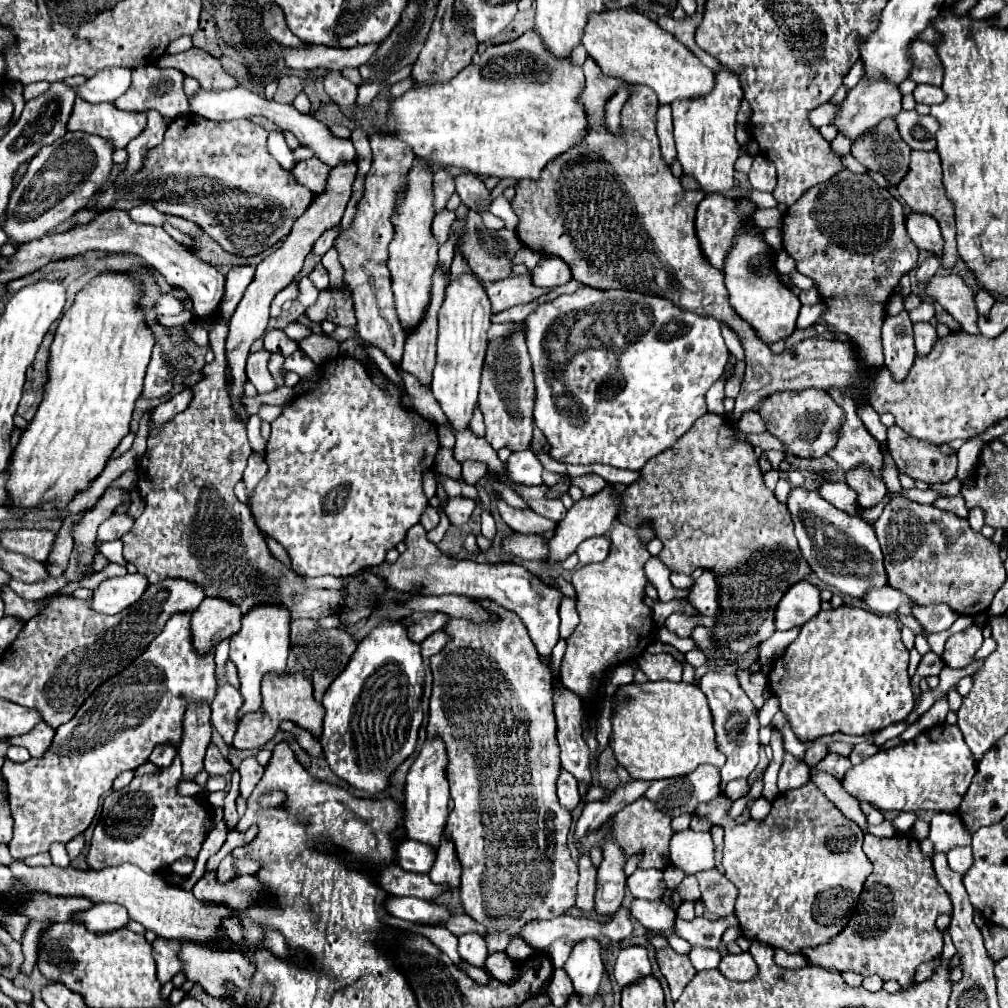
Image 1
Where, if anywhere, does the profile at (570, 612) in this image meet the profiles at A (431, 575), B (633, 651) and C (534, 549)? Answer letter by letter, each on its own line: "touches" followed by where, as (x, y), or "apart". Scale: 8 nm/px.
A: touches (559, 618)
B: touches (577, 620)
C: apart

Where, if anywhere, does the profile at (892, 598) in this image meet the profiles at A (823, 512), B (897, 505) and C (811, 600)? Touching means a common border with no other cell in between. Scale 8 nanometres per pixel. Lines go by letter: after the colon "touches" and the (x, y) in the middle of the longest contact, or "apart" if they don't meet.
A: touches (869, 588)
B: touches (901, 592)
C: apart

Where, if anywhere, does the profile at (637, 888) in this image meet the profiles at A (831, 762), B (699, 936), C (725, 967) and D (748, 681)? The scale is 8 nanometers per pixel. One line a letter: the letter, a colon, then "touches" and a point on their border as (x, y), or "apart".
A: apart
B: apart
C: apart
D: apart

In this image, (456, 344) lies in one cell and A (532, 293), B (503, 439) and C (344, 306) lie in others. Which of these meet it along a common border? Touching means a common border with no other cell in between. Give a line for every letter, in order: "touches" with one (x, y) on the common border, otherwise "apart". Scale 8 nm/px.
A: touches (488, 298)
B: touches (481, 373)
C: apart

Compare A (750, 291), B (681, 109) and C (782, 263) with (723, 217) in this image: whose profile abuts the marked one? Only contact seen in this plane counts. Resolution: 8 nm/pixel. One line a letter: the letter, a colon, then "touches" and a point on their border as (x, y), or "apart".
A: touches (732, 246)
B: touches (714, 193)
C: apart

